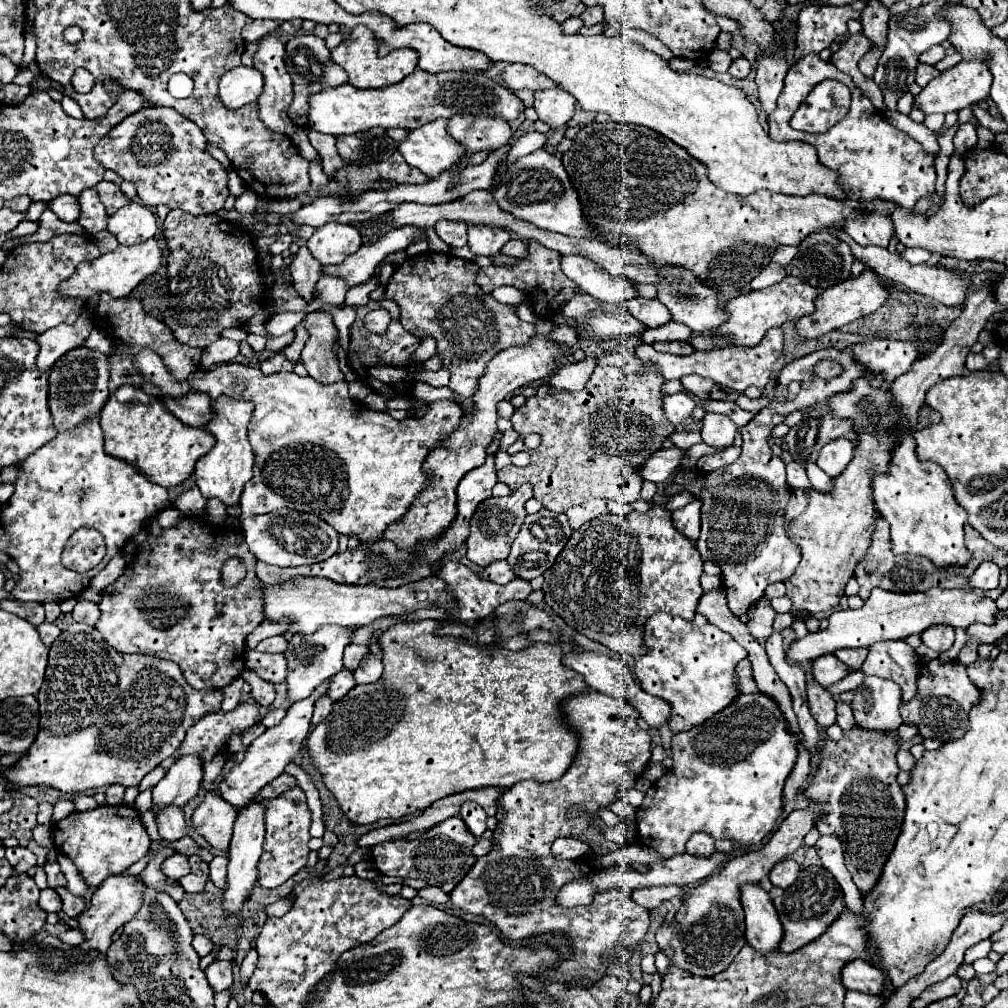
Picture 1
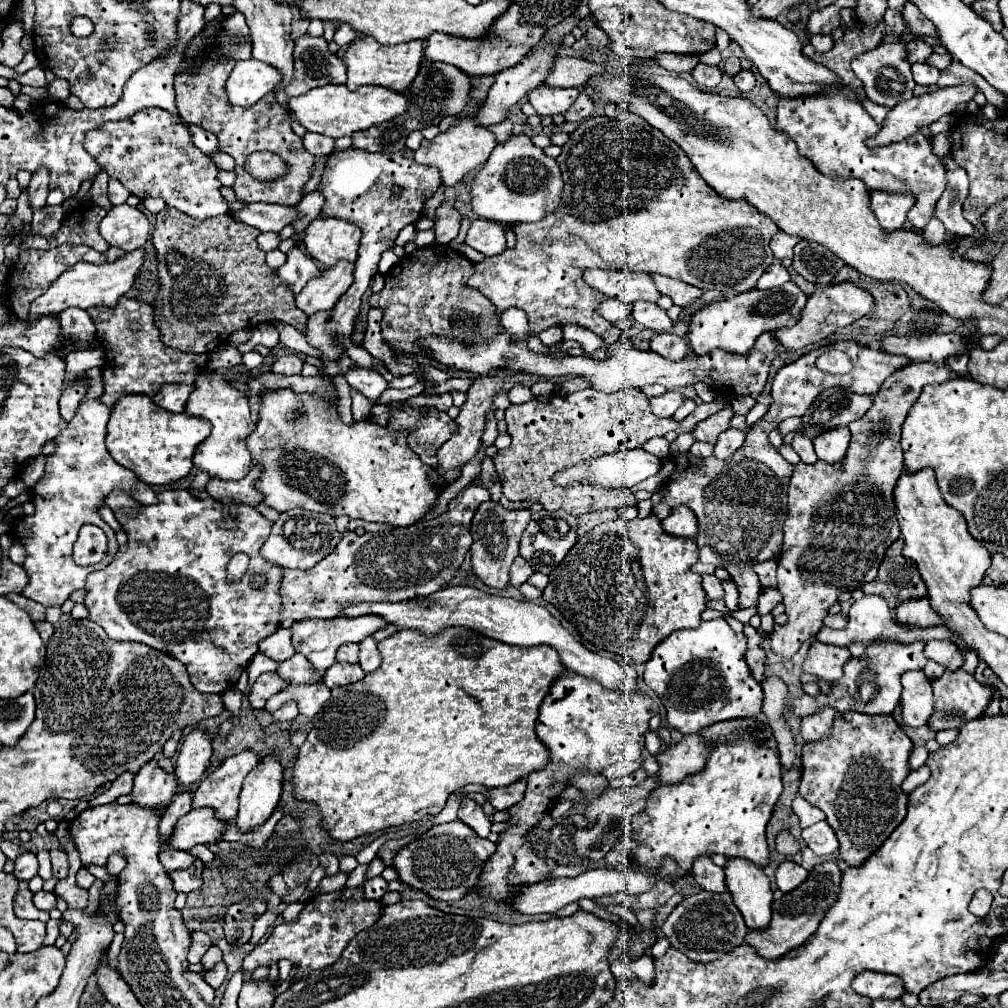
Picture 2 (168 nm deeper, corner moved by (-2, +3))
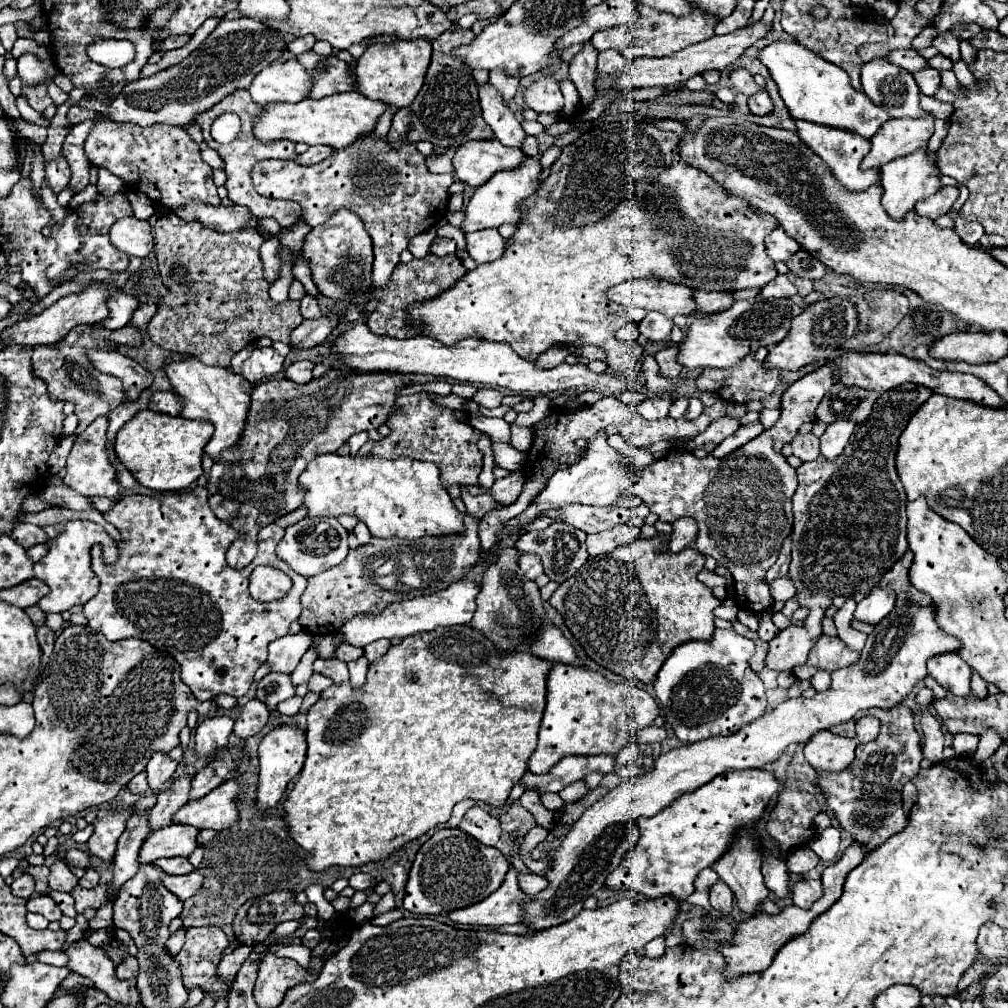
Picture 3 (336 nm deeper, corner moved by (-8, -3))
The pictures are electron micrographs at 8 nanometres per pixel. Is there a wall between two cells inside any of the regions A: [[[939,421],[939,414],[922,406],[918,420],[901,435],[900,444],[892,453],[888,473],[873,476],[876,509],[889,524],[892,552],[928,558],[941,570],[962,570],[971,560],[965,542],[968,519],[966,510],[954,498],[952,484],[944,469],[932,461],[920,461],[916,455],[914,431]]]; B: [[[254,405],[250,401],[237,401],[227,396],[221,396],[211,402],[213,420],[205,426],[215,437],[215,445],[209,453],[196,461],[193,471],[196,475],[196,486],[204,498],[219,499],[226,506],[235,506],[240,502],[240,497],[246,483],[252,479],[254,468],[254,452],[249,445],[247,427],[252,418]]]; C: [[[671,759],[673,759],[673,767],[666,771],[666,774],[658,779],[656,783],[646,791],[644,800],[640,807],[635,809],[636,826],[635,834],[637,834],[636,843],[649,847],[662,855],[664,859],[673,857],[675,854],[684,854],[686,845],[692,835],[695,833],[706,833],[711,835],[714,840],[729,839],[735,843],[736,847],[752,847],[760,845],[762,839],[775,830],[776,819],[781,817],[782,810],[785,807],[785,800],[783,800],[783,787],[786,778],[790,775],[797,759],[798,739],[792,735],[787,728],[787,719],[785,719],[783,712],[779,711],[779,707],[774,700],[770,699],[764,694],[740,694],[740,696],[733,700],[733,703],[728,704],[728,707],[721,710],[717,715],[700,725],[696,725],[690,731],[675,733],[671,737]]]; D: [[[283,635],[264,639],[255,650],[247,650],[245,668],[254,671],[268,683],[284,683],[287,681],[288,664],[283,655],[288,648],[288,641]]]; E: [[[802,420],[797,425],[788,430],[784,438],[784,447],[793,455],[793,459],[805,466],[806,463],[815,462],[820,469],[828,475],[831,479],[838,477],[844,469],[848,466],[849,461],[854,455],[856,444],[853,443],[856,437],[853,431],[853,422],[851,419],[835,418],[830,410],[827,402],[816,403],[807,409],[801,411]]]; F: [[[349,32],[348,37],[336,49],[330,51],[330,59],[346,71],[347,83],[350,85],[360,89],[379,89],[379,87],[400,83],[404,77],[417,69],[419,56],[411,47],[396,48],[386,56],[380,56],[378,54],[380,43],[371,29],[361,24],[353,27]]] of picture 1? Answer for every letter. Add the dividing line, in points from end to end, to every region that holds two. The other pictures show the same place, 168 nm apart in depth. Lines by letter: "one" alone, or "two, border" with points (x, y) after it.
A: one
B: one
C: one
D: two, border (255, 650), (269, 652), (282, 654)
E: two, border (852, 439), (842, 435), (834, 438), (818, 452), (815, 462)
F: one

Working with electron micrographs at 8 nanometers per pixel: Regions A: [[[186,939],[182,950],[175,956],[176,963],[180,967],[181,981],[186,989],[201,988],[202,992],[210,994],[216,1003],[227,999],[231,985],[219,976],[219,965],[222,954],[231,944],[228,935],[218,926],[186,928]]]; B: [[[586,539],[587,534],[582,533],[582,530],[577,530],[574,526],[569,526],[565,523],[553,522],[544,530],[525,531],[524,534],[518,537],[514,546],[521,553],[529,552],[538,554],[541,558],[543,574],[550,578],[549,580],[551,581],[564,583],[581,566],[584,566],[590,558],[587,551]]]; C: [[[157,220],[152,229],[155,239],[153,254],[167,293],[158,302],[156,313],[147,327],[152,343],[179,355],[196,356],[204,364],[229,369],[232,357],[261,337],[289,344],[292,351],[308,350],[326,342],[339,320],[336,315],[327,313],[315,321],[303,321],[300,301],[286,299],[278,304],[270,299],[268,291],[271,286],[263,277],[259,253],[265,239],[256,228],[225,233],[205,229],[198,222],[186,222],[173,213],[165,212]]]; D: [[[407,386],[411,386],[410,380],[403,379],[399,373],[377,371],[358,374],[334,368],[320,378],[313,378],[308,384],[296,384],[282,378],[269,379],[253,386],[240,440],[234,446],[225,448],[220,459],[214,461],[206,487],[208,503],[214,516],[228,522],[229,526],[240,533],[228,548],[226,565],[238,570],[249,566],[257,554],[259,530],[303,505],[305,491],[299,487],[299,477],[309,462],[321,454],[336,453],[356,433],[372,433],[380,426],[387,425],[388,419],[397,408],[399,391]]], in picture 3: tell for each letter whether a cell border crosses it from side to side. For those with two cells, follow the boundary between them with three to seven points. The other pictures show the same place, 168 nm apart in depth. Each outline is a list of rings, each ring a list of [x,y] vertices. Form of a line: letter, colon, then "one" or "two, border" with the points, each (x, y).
A: one
B: one
C: two, border (303, 321), (289, 336), (289, 345)
D: one

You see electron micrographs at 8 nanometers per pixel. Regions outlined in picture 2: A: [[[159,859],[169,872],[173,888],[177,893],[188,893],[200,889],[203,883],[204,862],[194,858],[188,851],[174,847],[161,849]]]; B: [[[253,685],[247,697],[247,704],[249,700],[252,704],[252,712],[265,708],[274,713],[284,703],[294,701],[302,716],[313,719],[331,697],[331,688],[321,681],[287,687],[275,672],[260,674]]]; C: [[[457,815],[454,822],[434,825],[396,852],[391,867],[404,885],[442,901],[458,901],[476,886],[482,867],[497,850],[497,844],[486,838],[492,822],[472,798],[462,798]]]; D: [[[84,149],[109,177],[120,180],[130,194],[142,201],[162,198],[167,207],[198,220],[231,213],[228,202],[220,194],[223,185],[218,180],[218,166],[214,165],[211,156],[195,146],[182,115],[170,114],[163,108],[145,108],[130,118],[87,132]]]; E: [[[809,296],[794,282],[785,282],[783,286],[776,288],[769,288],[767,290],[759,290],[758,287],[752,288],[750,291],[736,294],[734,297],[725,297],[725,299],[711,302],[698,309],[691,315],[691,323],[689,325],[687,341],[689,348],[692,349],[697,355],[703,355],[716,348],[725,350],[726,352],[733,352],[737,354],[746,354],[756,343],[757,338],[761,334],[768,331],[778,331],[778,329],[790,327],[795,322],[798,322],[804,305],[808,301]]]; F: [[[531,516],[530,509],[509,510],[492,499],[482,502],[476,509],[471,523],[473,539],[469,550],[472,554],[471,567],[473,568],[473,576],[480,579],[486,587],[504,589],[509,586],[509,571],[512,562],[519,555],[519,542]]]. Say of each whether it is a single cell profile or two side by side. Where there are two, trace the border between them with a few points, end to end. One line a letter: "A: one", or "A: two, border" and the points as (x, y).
A: two, border (195, 858), (189, 867), (169, 872)
B: two, border (286, 687), (274, 693), (265, 702), (265, 707)
C: two, border (458, 819), (472, 828), (485, 838)
D: one
E: one
F: one

